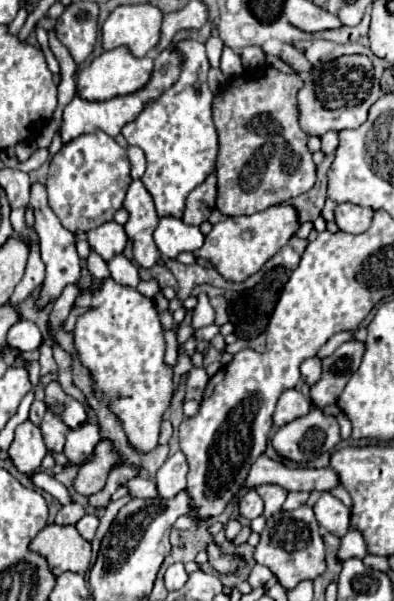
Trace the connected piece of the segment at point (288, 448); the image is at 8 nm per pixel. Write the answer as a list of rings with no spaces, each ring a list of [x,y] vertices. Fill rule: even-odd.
[[[313,408],[307,416],[281,426],[271,444],[279,456],[297,464],[307,464],[323,452],[329,452],[339,440],[337,420]]]

